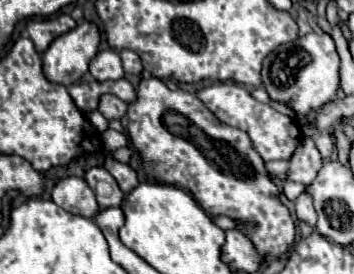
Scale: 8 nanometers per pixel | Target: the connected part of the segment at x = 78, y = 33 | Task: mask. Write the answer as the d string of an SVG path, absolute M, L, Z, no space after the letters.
M83 20L73 30L57 36L43 54L43 72L51 82L73 84L89 68L89 62L99 50L99 28Z

